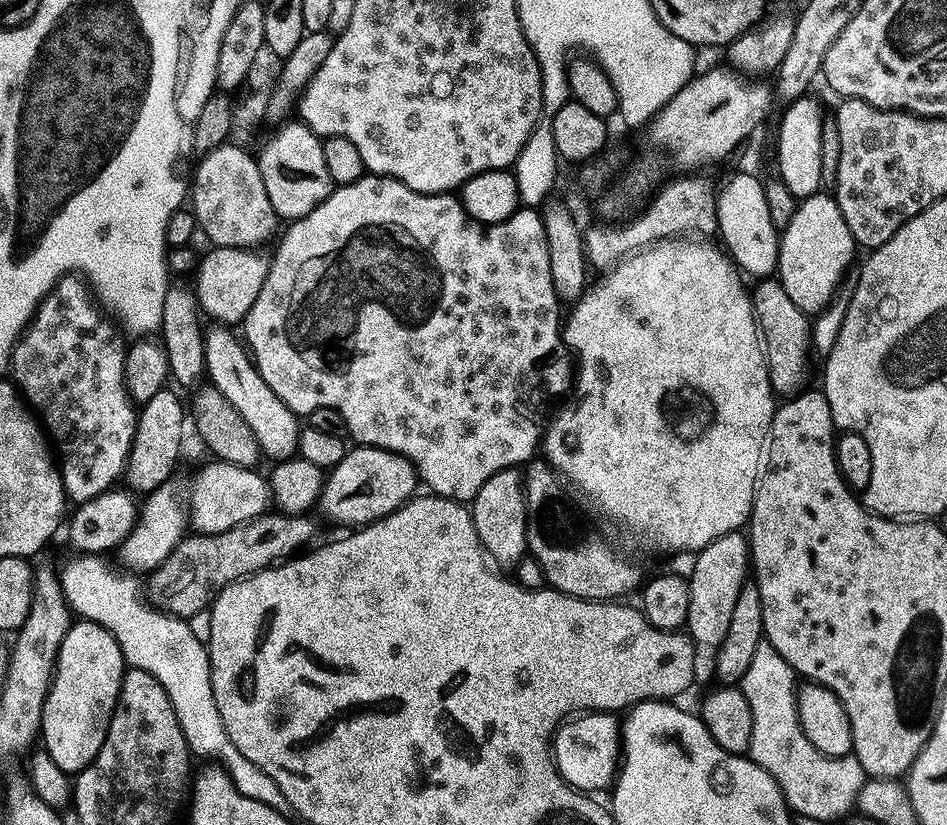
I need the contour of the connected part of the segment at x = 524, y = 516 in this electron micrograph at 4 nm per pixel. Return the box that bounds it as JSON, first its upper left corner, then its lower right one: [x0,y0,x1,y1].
[470,467,530,566]

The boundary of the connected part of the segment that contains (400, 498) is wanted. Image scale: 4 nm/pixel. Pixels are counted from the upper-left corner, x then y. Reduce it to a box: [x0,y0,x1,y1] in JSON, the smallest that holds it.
[318,446,417,530]

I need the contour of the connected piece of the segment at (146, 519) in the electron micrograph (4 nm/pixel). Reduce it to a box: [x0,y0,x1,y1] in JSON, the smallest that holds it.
[118,479,190,573]

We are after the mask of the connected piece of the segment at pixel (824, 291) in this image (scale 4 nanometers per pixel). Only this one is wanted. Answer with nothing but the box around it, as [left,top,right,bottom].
[780,194,858,314]

